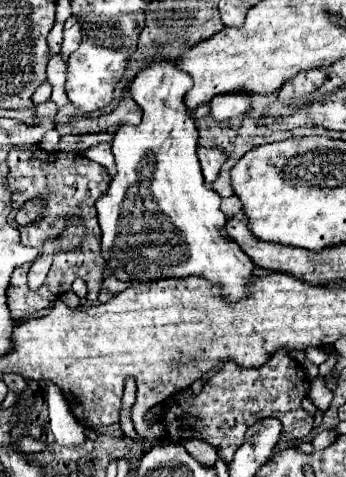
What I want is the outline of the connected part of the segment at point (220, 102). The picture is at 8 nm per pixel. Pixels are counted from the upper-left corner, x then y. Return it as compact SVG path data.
M228 92L212 98L210 118L216 122L226 122L232 118L244 118L250 110L250 94L246 92Z

